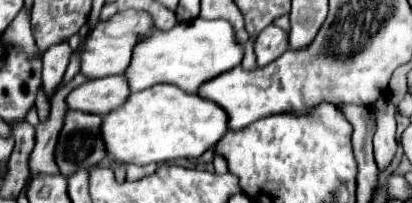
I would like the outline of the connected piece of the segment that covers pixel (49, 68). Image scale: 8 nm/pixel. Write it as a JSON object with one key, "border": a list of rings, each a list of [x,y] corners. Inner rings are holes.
{"border":[[[61,41],[43,53],[41,57],[43,59],[43,89],[47,95],[61,83],[61,77],[69,65],[71,53],[73,49],[69,47],[67,41]]]}

